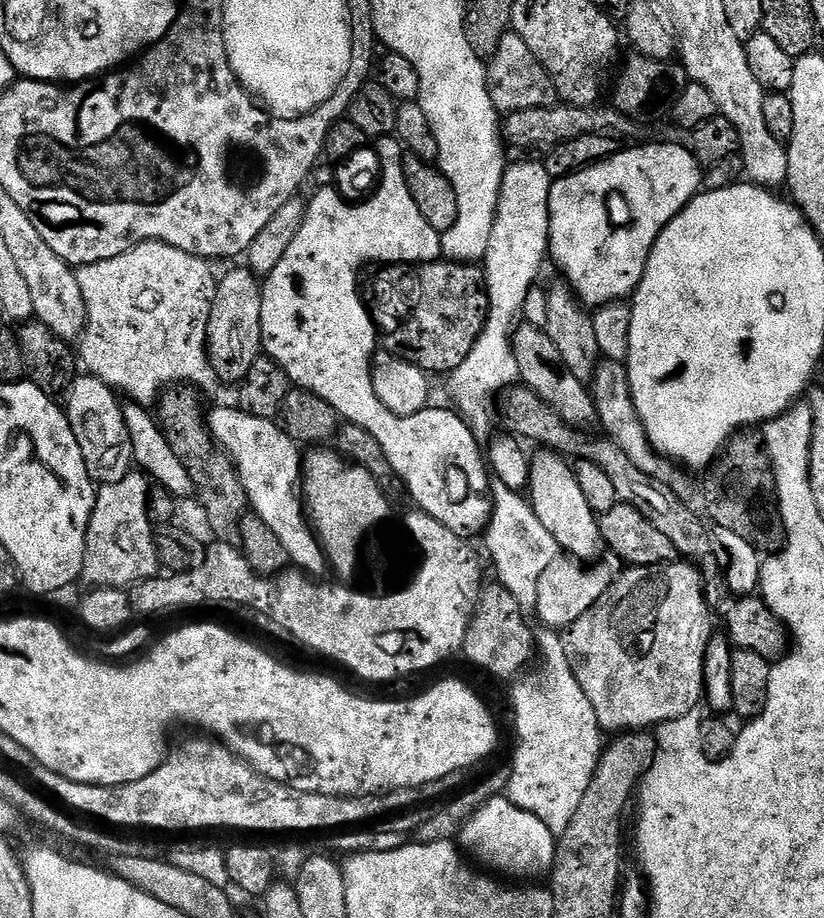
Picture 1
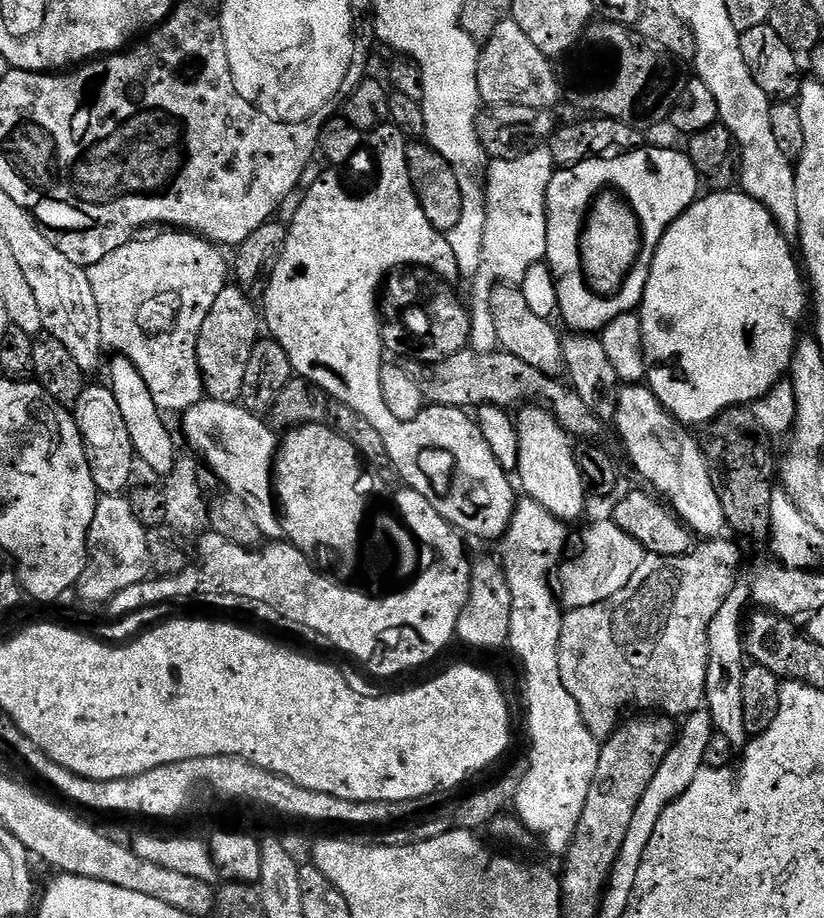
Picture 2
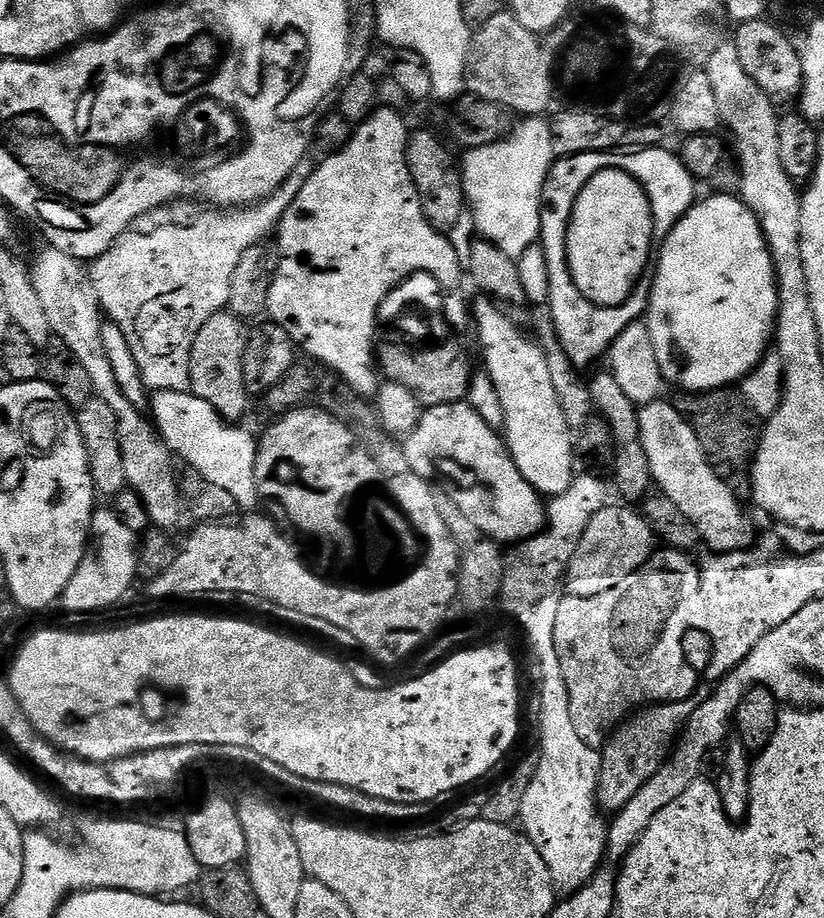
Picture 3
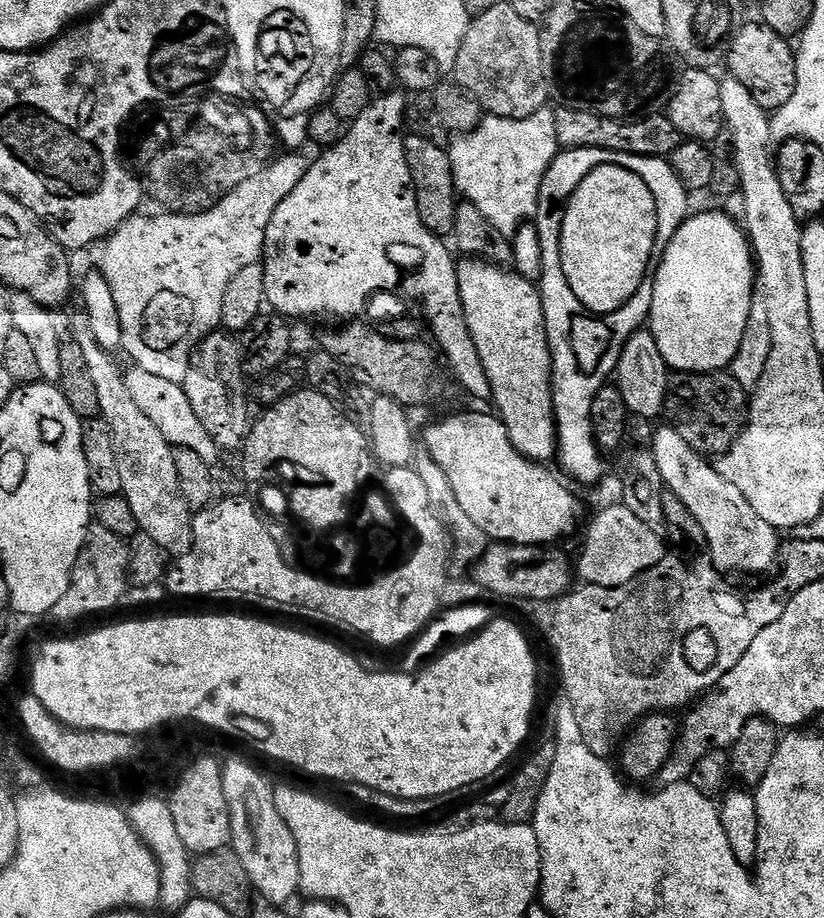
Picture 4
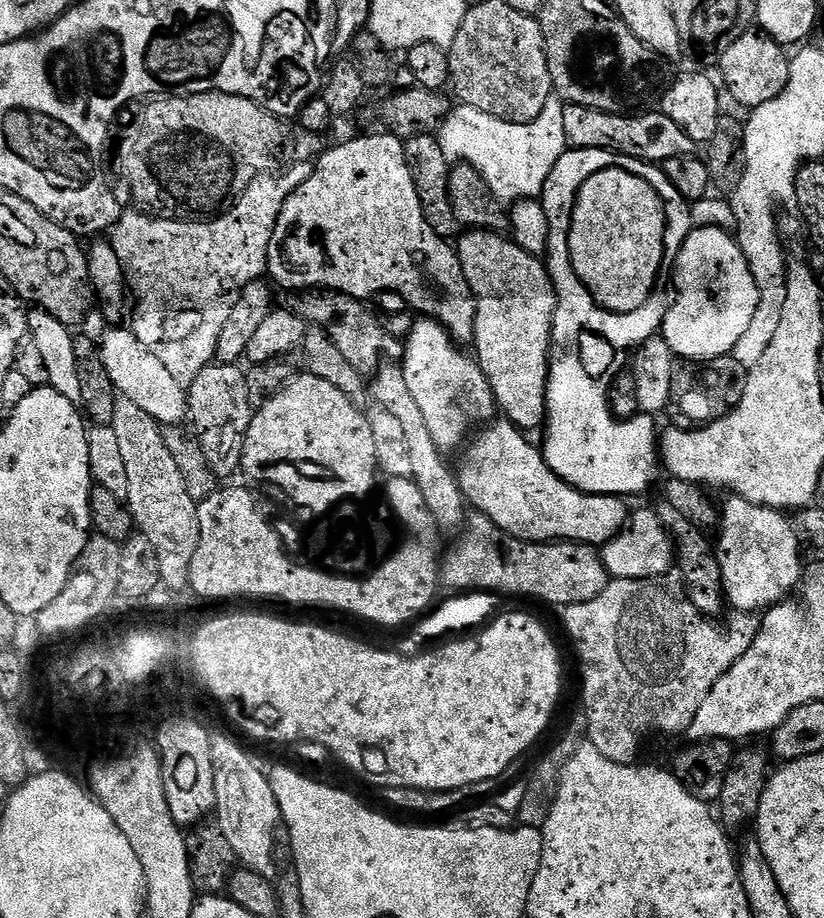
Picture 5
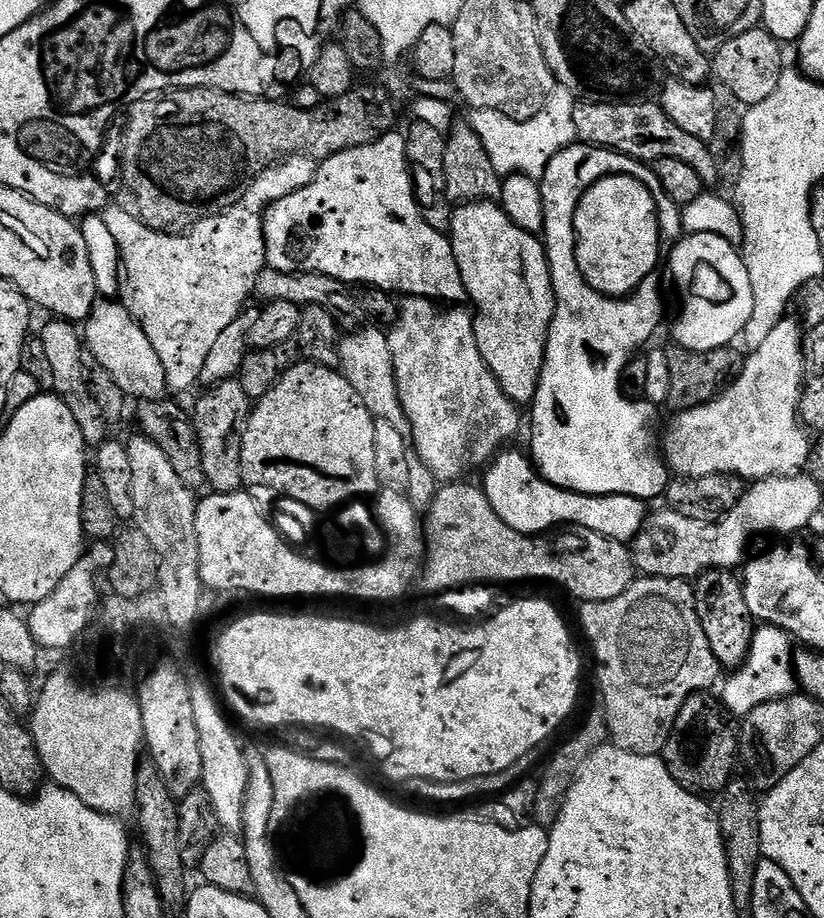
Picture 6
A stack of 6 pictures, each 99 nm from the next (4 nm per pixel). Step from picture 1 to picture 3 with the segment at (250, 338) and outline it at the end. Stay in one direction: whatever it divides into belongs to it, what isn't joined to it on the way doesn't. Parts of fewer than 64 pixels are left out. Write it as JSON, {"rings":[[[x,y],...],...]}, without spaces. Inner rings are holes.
{"rings":[[[230,311],[214,314],[198,330],[194,338],[194,346],[190,350],[190,392],[202,398],[202,402],[210,402],[214,410],[226,422],[240,422],[248,412],[250,397],[242,382],[242,362],[246,354],[250,328],[245,321]]]}

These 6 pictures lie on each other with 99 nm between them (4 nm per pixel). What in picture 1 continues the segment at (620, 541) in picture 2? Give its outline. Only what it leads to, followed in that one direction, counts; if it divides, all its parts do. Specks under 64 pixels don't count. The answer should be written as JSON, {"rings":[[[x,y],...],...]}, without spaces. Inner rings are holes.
{"rings":[[[567,554],[557,556],[554,562],[550,562],[550,566],[546,566],[546,570],[542,570],[542,578],[538,578],[534,615],[544,623],[541,625],[545,629],[569,628],[574,622],[578,622],[578,618],[582,618],[582,614],[586,614],[586,610],[590,610],[590,606],[594,606],[594,602],[598,602],[598,598],[602,598],[602,594],[606,594],[621,571],[621,561],[611,554],[589,564],[573,560]]]}

